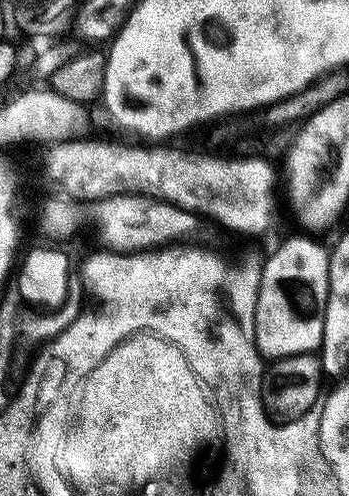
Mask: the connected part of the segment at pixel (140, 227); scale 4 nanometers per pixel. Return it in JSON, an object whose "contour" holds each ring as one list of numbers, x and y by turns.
{"contour":[[114,195,112,199,101,199,94,204,91,219,112,251,130,253,149,251,181,241,185,235,191,235,201,223,200,216,166,203,164,199,150,199,147,195]]}

